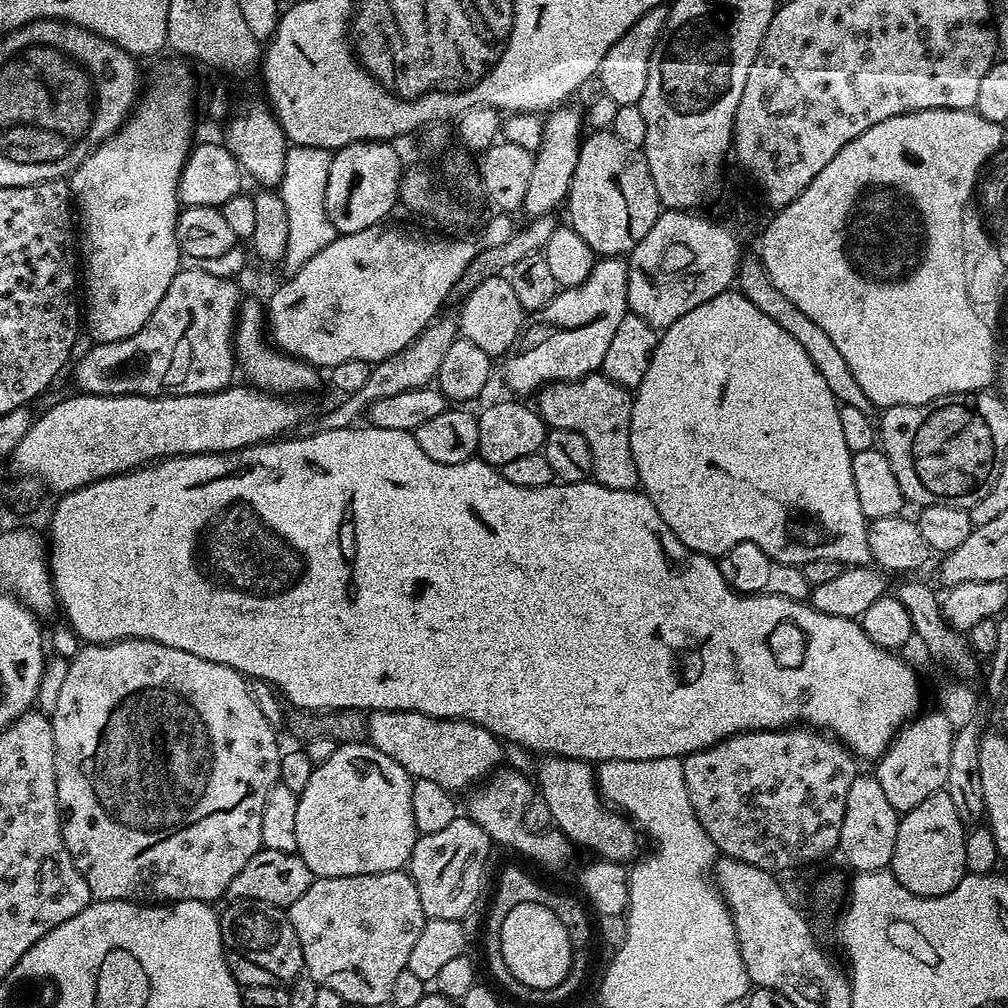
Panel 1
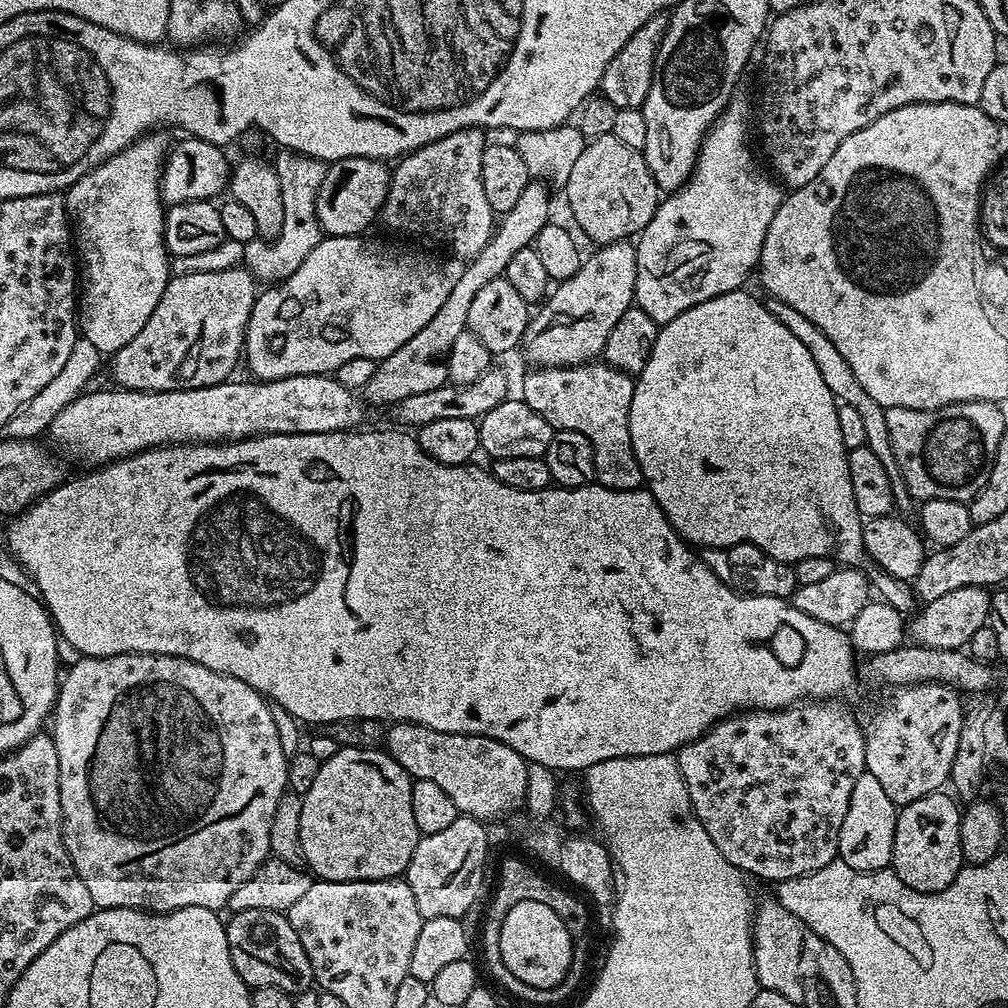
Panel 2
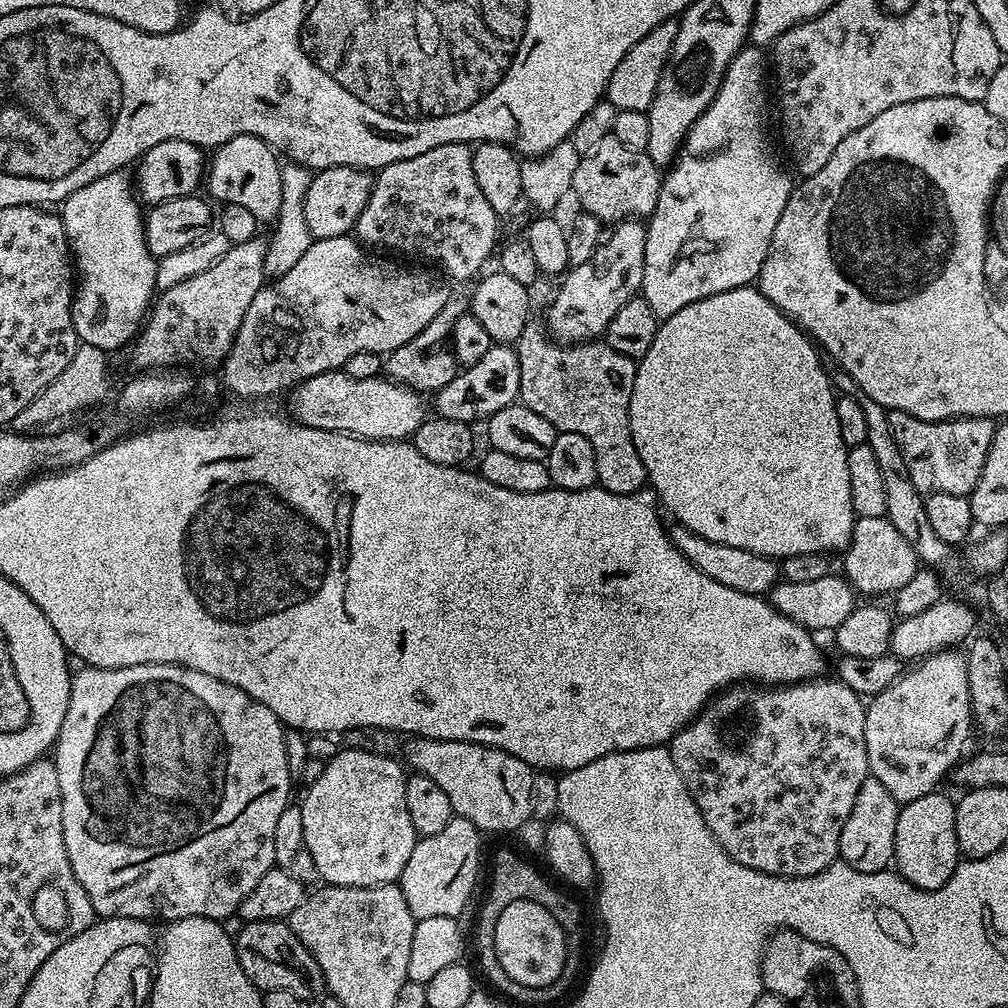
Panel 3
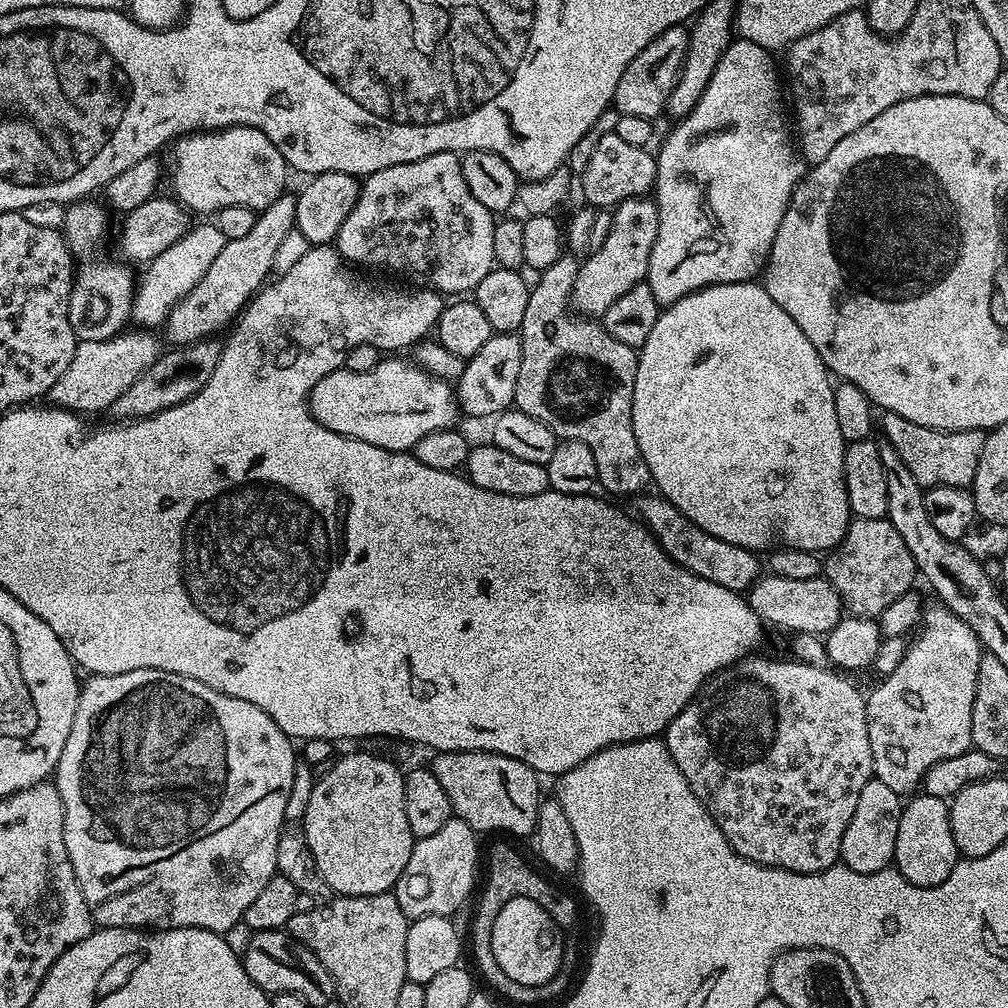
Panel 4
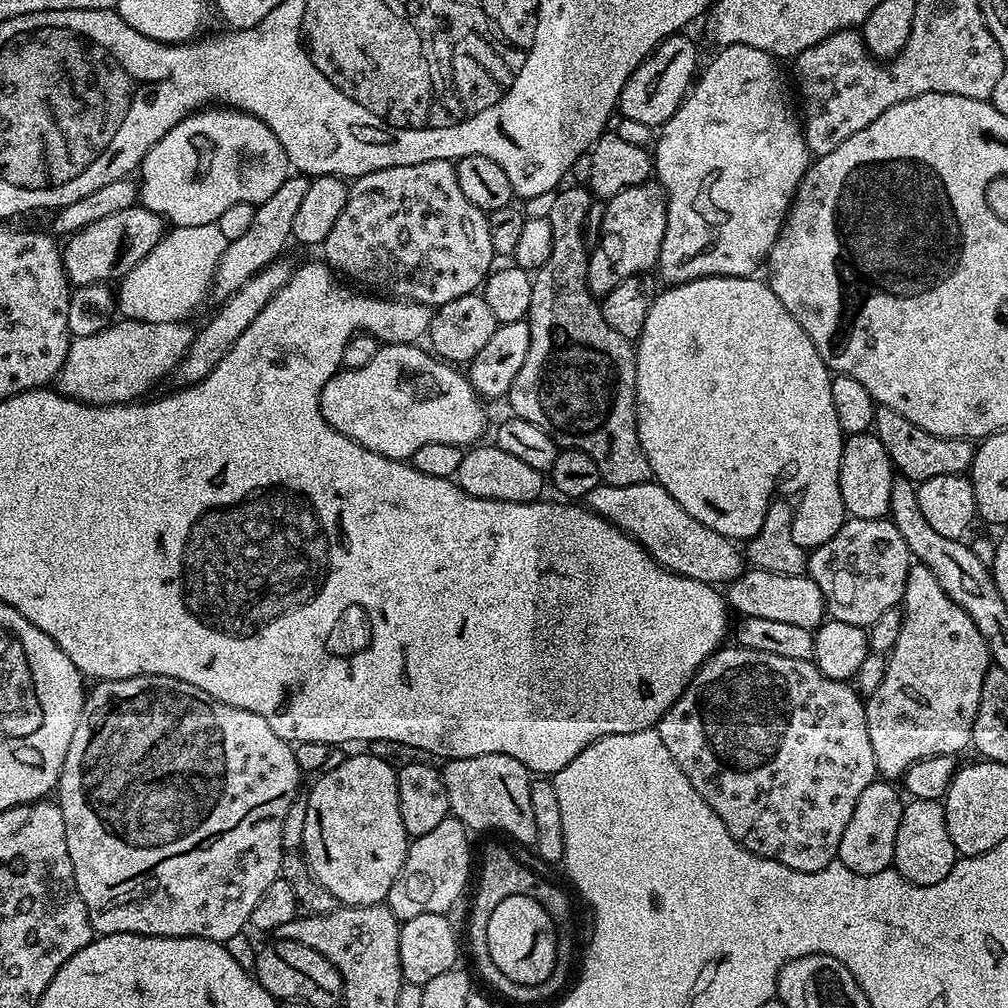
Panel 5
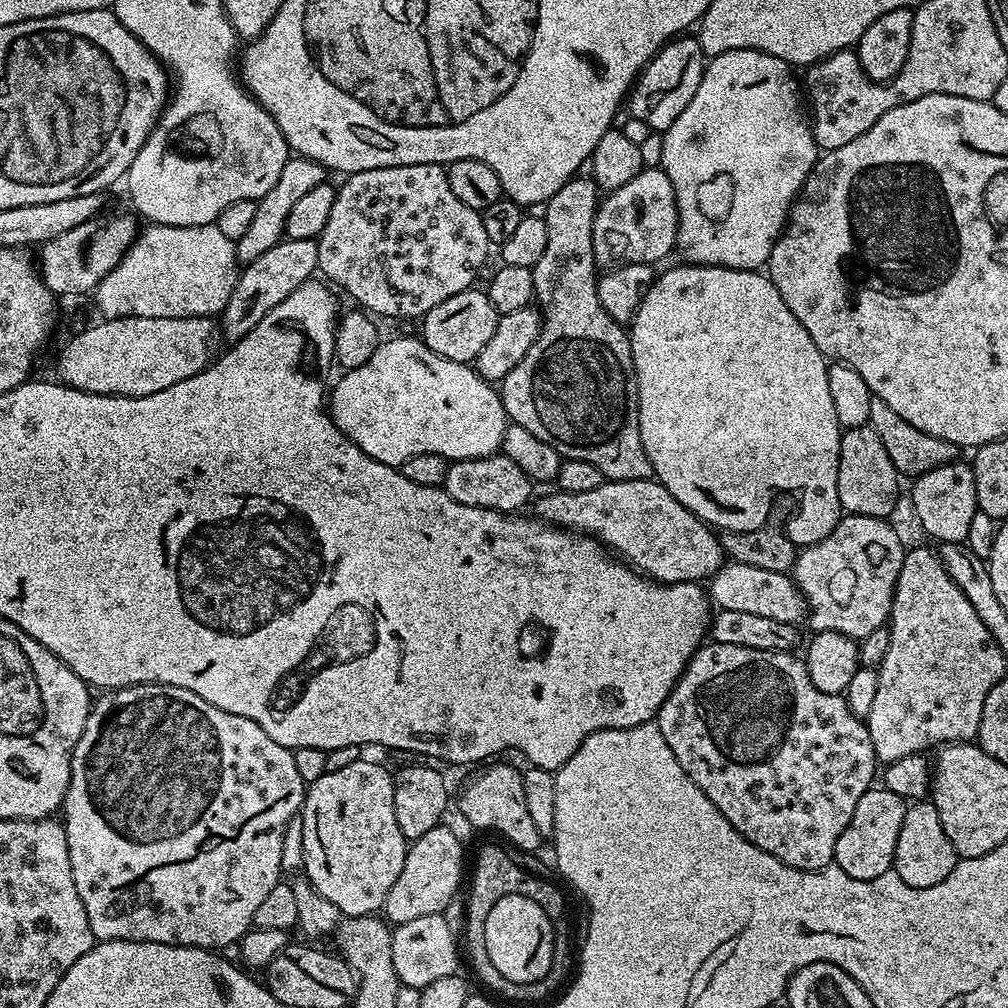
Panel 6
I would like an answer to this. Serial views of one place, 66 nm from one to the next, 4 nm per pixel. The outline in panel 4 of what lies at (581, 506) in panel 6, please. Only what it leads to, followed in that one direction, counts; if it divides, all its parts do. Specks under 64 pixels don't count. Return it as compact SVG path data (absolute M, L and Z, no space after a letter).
M644 494L635 501L634 512L642 523L652 531L652 537L662 546L664 553L678 566L698 574L698 578L706 578L710 582L718 582L718 586L726 586L731 592L747 593L748 589L762 575L762 560L751 548L734 546L730 542L722 542L722 538L714 538L714 534L706 534L682 510L659 494Z

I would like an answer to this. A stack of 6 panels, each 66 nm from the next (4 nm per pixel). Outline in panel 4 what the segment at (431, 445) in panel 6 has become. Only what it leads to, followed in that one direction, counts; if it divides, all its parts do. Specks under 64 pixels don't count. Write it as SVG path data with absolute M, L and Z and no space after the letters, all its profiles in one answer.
M382 358L374 370L355 372L341 366L326 374L308 395L314 419L326 430L395 452L411 450L418 438L434 430L453 427L458 417L453 385L430 375L411 359L396 359L400 358Z

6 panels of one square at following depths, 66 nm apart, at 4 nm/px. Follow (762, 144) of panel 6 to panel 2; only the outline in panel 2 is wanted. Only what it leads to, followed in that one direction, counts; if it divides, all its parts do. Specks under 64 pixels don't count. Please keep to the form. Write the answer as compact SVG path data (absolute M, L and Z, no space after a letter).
M733 98L724 113L708 129L707 136L700 144L700 154L696 157L696 169L692 171L692 177L675 192L661 199L654 218L650 218L635 241L638 278L634 304L646 310L646 314L650 314L658 326L670 323L678 318L678 314L702 302L710 302L710 298L743 289L747 285L744 283L748 275L757 271L762 242L766 242L766 230L770 230L774 214L778 214L782 188L767 171L764 173L756 165L748 149L750 104L740 99Z

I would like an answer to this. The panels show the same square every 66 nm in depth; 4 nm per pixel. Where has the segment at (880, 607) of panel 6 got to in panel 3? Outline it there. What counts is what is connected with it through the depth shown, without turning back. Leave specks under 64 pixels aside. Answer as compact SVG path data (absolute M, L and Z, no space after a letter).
M887 516L857 519L852 528L852 540L843 556L843 575L864 598L880 598L876 596L884 596L887 592L888 595L896 593L902 586L906 586L906 582L910 582L910 578L914 578L918 567L910 542L906 542L906 538L894 530Z

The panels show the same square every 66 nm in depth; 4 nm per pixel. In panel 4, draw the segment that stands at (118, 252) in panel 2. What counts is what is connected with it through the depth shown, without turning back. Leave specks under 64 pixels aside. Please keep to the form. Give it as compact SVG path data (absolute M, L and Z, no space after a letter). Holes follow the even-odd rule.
M85 198L75 201L63 209L64 225L62 231L68 249L77 261L78 271L72 282L70 294L70 326L74 330L77 341L102 342L125 331L132 320L132 303L136 297L137 277L132 277L133 269L127 263L116 260L94 260L88 262L96 252L96 246L108 232L107 207L95 204L95 199ZM86 259L81 262L80 260ZM120 263L120 264L119 264ZM132 271L132 272L131 272Z

